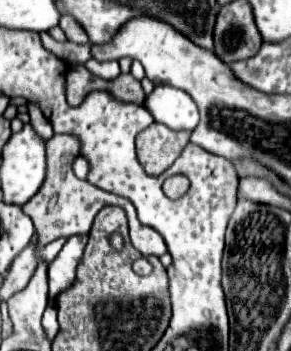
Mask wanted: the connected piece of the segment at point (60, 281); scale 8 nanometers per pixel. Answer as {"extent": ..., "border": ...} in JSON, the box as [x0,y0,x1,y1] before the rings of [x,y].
{"extent":[48,234,88,300],"border":[[[76,234],[70,236],[60,254],[50,262],[48,266],[48,284],[50,284],[50,300],[54,300],[62,290],[72,286],[76,278],[76,266],[82,258],[82,252],[86,248],[88,234]]]}

